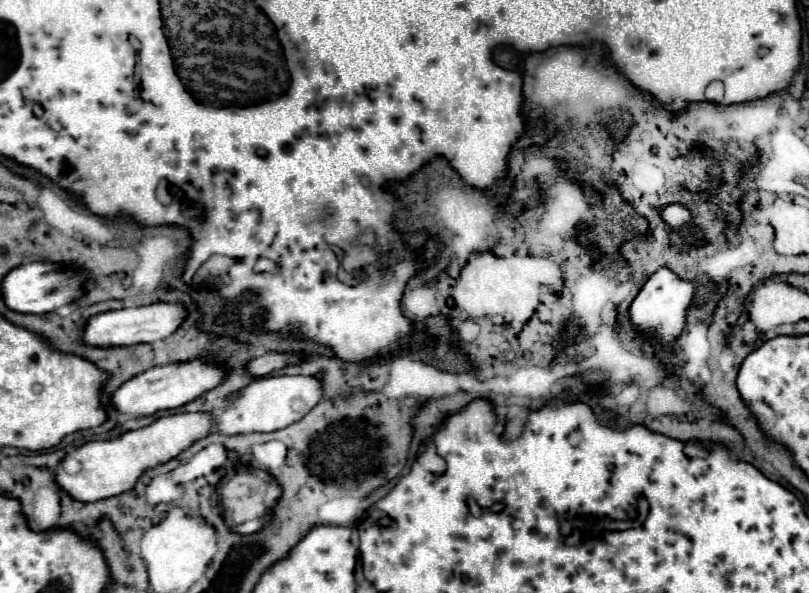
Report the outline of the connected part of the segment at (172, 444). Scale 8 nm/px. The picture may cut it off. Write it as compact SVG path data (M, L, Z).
M210 412L170 414L158 418L146 428L126 432L120 438L106 440L106 442L94 440L80 448L70 450L64 462L60 462L56 468L56 482L72 498L78 498L82 502L96 502L102 498L118 496L122 492L132 490L138 478L146 470L176 458L180 452L188 450L194 442L206 438L212 432L214 432L214 416Z

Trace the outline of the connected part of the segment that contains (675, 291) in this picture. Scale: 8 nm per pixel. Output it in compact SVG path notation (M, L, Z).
M660 268L654 276L648 278L648 282L642 286L636 300L632 302L630 320L636 328L644 330L648 336L656 336L660 340L660 344L670 348L674 344L676 336L684 328L686 310L692 306L692 298L694 298L694 284L692 282L684 282L674 272Z

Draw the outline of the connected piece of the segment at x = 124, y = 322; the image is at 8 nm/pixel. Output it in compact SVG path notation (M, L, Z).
M156 302L148 306L136 306L136 308L122 308L114 312L96 314L86 324L82 340L92 346L132 346L132 344L154 344L166 336L172 336L182 322L188 318L188 308L182 302L170 304L170 302Z

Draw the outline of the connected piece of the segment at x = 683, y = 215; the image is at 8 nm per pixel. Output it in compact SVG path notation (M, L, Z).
M666 206L662 210L662 216L664 216L666 224L676 228L676 230L682 228L690 220L690 212L686 208L682 208L682 206Z

